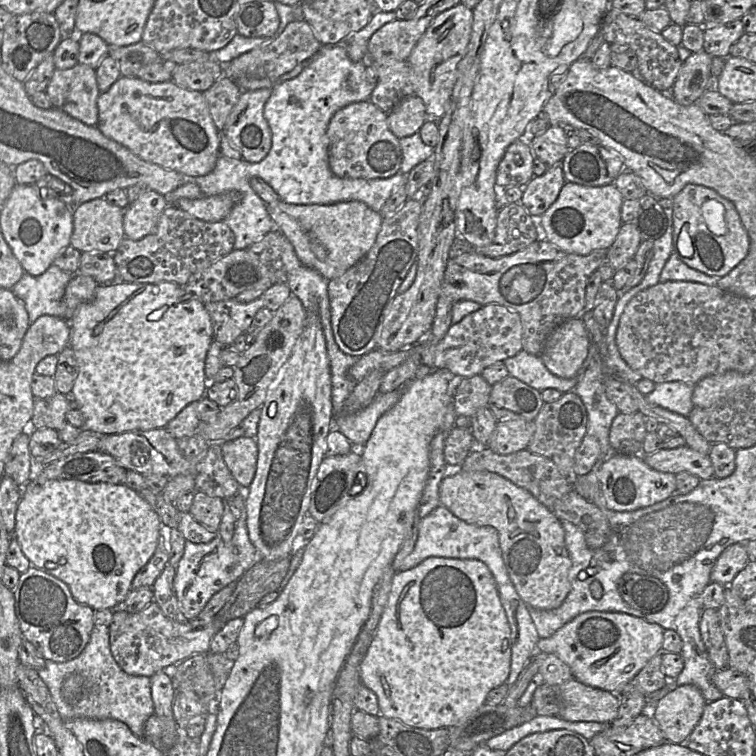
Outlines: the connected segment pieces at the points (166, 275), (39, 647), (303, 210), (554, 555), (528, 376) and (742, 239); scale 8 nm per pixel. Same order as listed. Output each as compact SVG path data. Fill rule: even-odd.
M174 205L161 213L152 233L139 240L124 237L113 252L116 278L126 283L174 282L185 285L196 272L234 250L235 237L224 221L205 222Z
M30 566L20 574L13 594L15 614L21 632L45 660L66 662L82 652L95 626L95 610L76 602L65 582L35 566Z
M279 199L267 204L267 210L275 223L275 228L291 242L301 263L316 270L328 281L341 276L366 255L376 241L383 220L379 212L360 201L345 201L330 205L296 205Z
M460 468L447 474L439 485L440 505L462 521L477 526L491 526L499 534L499 545L508 575L521 599L537 610L558 608L570 591L571 559L565 544L562 522L527 490L506 478L488 471L463 471Z
M521 350L516 355L503 361L508 375L515 377L527 385L543 391L552 388L562 394L572 391L578 378L561 378L552 374L544 365L540 355L533 355Z
M687 184L673 198L673 253L678 255L679 236L685 234L693 244L691 258L681 256L687 266L718 278L727 275L748 255L750 238L734 204L715 190Z

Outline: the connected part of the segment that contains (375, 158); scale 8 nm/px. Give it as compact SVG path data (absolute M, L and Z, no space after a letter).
M370 100L353 102L338 110L327 131L328 161L331 171L341 178L389 178L400 172L402 150L390 131L387 113Z

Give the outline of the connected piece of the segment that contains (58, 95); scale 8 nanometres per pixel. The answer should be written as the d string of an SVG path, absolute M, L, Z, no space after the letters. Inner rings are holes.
M77 63L69 69L55 69L45 92L52 107L86 125L97 126L100 91L94 68Z

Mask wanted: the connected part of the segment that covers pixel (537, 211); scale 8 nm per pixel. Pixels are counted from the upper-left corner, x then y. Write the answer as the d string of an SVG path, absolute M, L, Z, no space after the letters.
M561 164L549 166L544 174L534 175L526 184L520 202L531 216L539 218L556 201L565 183Z

